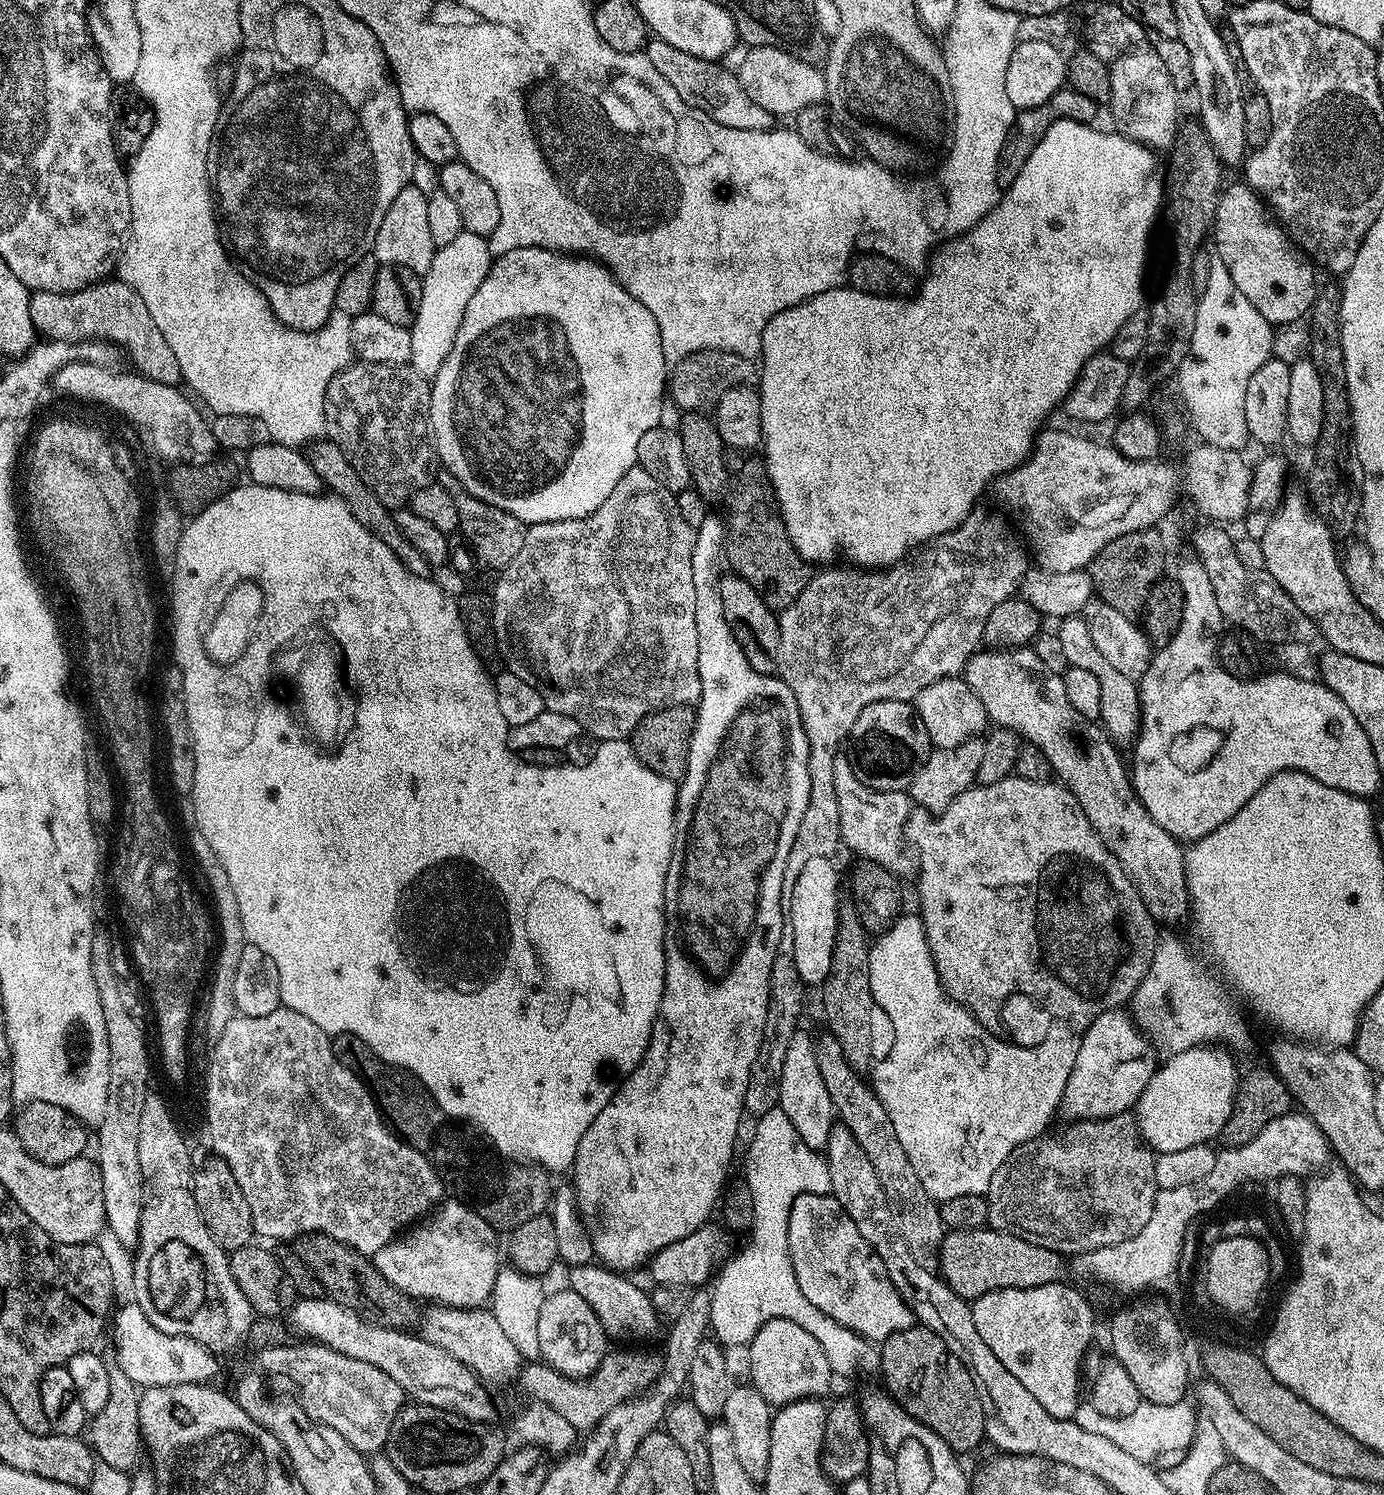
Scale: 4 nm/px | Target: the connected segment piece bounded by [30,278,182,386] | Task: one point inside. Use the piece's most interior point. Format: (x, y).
(110, 310)

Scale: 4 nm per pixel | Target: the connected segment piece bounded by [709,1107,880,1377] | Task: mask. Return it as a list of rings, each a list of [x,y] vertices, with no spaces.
[[[780,1107],[759,1116],[755,1124],[752,1141],[748,1144],[748,1157],[744,1160],[743,1176],[752,1189],[754,1218],[747,1237],[748,1245],[741,1252],[734,1253],[725,1264],[723,1261],[719,1265],[711,1283],[711,1333],[721,1345],[742,1348],[751,1344],[766,1322],[786,1318],[809,1330],[818,1339],[833,1375],[875,1373],[880,1366],[879,1349],[856,1332],[822,1314],[802,1293],[798,1278],[794,1276],[788,1245],[790,1206],[794,1206],[794,1198],[798,1198],[798,1194],[827,1196],[831,1193],[827,1159],[802,1142],[798,1130],[794,1130],[794,1122],[784,1116]]]

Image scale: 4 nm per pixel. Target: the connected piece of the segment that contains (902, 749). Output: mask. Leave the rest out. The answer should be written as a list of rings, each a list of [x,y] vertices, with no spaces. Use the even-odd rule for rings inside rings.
[[[915,707],[910,710],[910,728],[884,728],[884,730],[852,730],[850,737],[850,763],[854,774],[866,786],[870,786],[879,792],[904,792],[908,783],[914,778],[914,774],[933,755],[934,749],[930,742],[930,734],[926,734],[926,726],[916,717]],[[894,732],[906,732],[906,736],[890,734]]]

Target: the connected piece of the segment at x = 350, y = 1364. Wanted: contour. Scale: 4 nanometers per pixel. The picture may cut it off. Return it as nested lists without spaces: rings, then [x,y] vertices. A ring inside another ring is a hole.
[[[300,1343],[304,1344],[276,1344],[273,1348],[262,1349],[259,1371],[269,1377],[281,1376],[296,1386],[310,1378],[319,1380],[320,1396],[327,1402],[309,1403],[314,1418],[330,1426],[330,1430],[338,1430],[354,1450],[365,1454],[379,1453],[387,1445],[394,1418],[406,1403],[402,1386],[398,1386],[390,1374],[382,1374],[378,1366],[358,1362],[358,1358],[346,1358],[346,1354],[335,1352],[325,1344]]]

